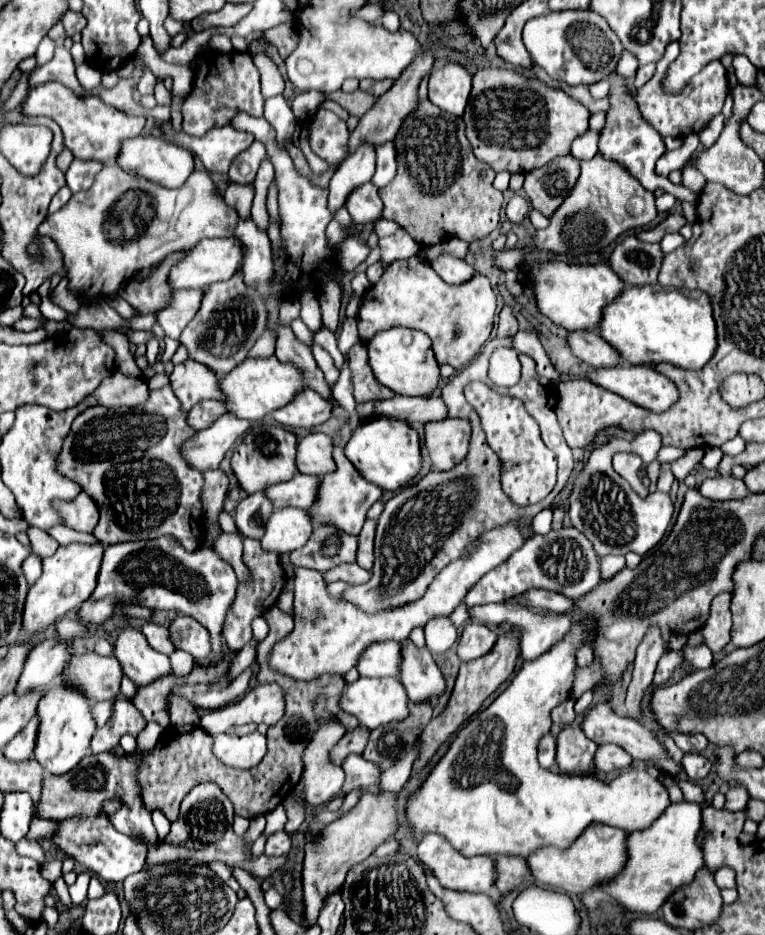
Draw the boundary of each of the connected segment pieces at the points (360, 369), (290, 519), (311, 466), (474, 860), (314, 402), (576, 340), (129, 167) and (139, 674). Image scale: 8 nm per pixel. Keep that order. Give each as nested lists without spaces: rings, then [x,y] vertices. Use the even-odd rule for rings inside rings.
[[[362,342],[354,344],[350,350],[350,364],[352,364],[352,382],[354,382],[354,398],[356,402],[368,402],[368,400],[390,400],[394,396],[392,390],[382,386],[370,366],[366,356],[366,346]]]
[[[282,508],[274,510],[266,522],[264,536],[260,544],[266,552],[290,554],[302,548],[312,534],[312,522],[306,510],[300,508]]]
[[[306,434],[296,444],[296,468],[302,474],[320,476],[332,472],[332,438],[326,434]]]
[[[424,836],[424,840],[418,844],[418,862],[424,864],[440,882],[440,886],[450,890],[464,890],[464,892],[486,892],[494,884],[494,864],[490,856],[472,856],[466,858],[460,852],[454,852],[454,848],[444,840],[442,836]]]
[[[310,388],[300,390],[294,400],[276,412],[272,412],[272,418],[290,428],[312,428],[322,422],[326,422],[332,414],[332,402],[326,402],[320,394],[312,392]]]
[[[576,330],[568,332],[568,346],[572,348],[572,354],[580,358],[582,362],[590,364],[592,368],[610,368],[612,364],[620,364],[622,358],[612,346],[600,338],[594,330]]]
[[[136,136],[130,140],[124,140],[120,144],[120,152],[116,156],[116,164],[130,174],[138,174],[154,184],[166,186],[166,188],[180,188],[190,172],[194,170],[194,158],[188,150],[156,136]]]
[[[126,628],[114,642],[114,656],[124,668],[124,674],[138,686],[170,674],[170,660],[166,654],[156,652],[146,642],[146,636],[136,628]]]

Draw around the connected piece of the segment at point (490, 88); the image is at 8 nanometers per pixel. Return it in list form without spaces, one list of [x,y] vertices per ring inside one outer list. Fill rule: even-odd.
[[[484,68],[472,78],[472,92],[468,108],[464,110],[466,136],[474,148],[476,158],[484,160],[494,168],[494,172],[506,170],[510,174],[526,174],[534,168],[542,168],[550,160],[570,152],[570,142],[588,129],[590,112],[578,100],[570,98],[564,90],[554,90],[538,80],[522,76],[504,68]]]

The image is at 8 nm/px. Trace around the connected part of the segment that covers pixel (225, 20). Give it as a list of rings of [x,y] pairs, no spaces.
[[[226,2],[218,12],[206,12],[204,16],[198,16],[190,24],[192,24],[192,28],[196,32],[202,32],[202,30],[212,26],[232,27],[236,26],[242,18],[246,18],[250,10],[252,10],[252,4],[232,4],[232,2]]]

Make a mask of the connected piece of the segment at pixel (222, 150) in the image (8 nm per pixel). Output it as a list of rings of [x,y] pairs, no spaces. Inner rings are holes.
[[[164,122],[162,134],[168,140],[178,142],[180,146],[192,150],[202,160],[202,164],[206,166],[208,172],[226,172],[232,158],[254,142],[254,136],[250,132],[236,130],[232,124],[228,124],[224,128],[216,128],[216,130],[208,132],[208,136],[194,138],[184,132],[180,132],[180,134],[174,132],[172,124]]]

